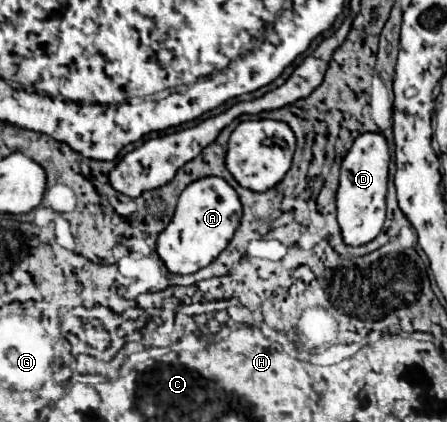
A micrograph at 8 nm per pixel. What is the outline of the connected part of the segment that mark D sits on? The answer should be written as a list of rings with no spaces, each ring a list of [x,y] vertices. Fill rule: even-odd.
[[[381,132],[361,134],[341,164],[341,182],[337,190],[337,220],[345,244],[361,246],[371,242],[385,222],[385,194],[389,172],[389,148]]]

